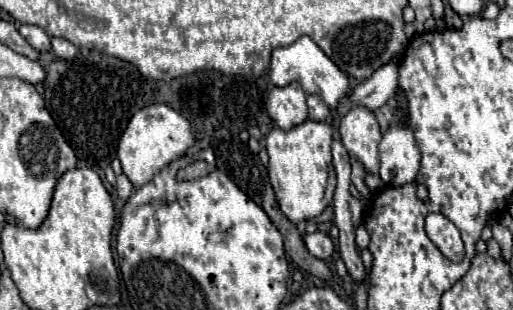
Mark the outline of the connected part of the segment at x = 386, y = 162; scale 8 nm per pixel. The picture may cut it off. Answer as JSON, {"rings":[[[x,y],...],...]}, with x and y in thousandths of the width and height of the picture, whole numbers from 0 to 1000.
{"rings":[[[791,403],[756,410],[741,455],[741,577],[752,597],[776,603],[799,590],[815,565],[819,474],[807,429]]]}

